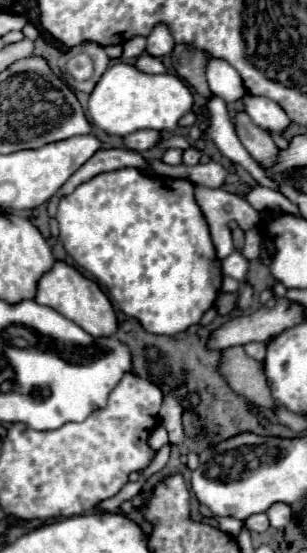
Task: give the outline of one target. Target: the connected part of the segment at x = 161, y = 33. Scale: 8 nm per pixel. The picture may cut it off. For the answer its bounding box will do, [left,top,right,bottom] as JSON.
[147,24,175,58]

